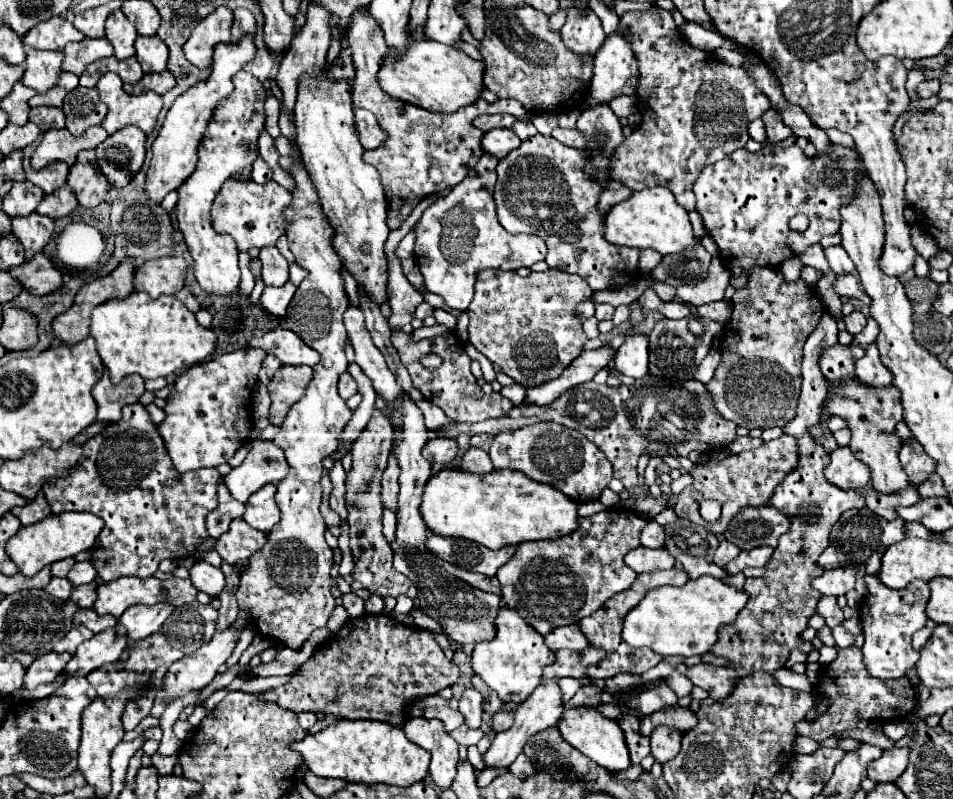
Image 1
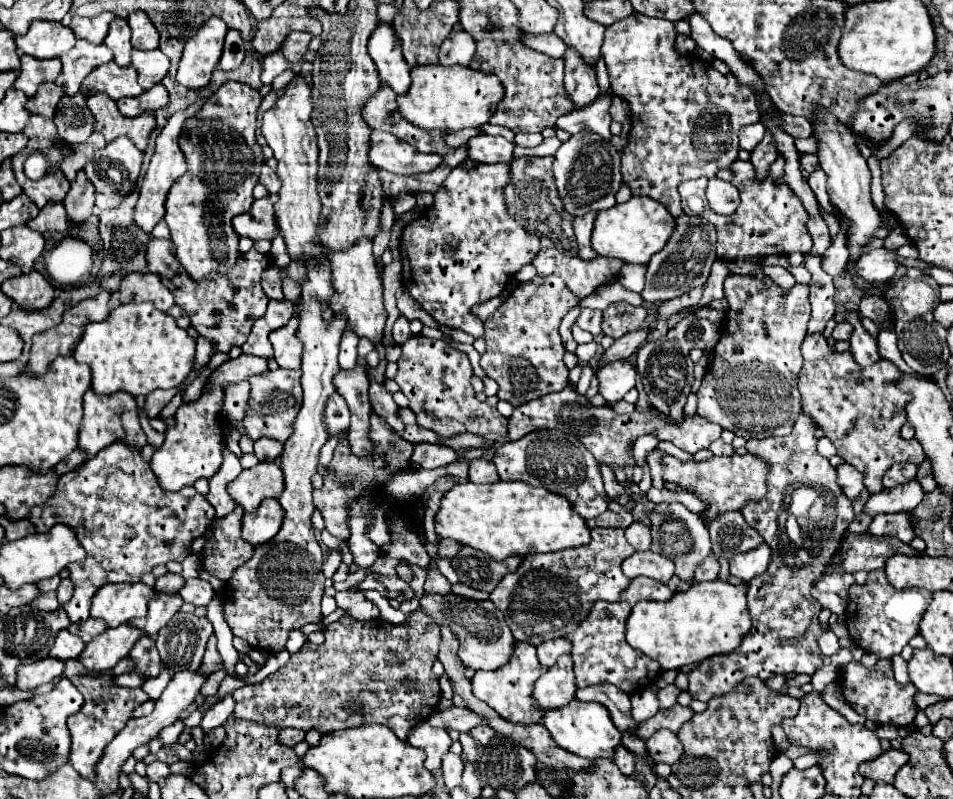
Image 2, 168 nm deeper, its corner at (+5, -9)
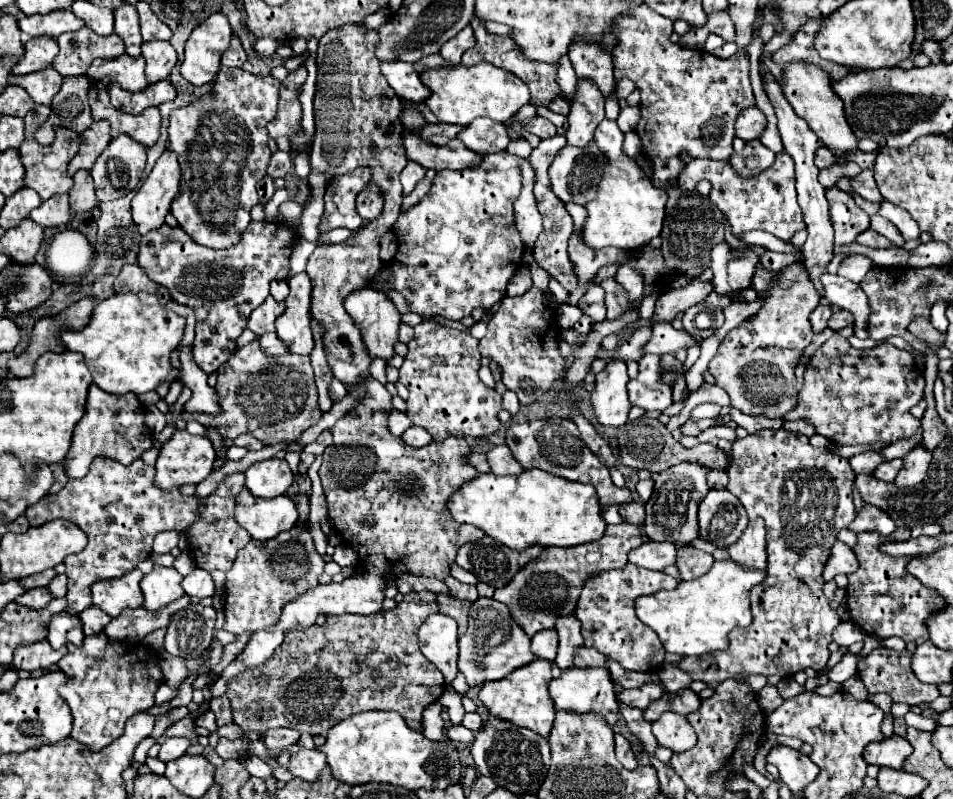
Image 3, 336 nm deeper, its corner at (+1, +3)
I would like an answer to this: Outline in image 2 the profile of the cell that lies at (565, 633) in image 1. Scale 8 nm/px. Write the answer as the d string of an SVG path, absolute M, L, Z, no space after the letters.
M554 638L554 640L548 640L548 642L540 644L536 650L538 650L540 664L546 666L546 668L550 668L552 664L556 664L558 656L568 654L572 650L572 646L570 646L570 642L566 638Z

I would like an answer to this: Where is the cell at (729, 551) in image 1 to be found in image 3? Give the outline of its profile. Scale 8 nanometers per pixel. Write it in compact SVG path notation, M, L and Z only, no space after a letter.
M682 546L678 548L678 558L676 558L676 566L680 570L682 580L694 580L696 576L706 574L714 564L714 556L706 554L694 546Z

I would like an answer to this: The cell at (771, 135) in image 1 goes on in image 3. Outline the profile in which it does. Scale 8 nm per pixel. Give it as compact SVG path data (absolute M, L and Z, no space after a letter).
M758 138L756 140L750 140L744 148L744 152L740 154L732 154L730 156L730 164L734 164L734 170L742 176L742 178L748 178L748 176L754 176L766 168L772 166L776 154L766 148Z

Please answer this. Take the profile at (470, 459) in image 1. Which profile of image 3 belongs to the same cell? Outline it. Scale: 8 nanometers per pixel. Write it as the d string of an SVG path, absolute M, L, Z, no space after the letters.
M504 444L488 450L486 460L488 460L490 470L494 474L520 474L520 472L524 472L524 468L514 460L512 452Z

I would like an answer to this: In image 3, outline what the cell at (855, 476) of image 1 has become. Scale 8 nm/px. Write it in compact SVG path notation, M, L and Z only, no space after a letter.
M868 450L868 452L862 452L862 454L850 458L850 466L856 474L872 474L876 470L876 466L880 466L882 462L884 462L884 458L874 450Z

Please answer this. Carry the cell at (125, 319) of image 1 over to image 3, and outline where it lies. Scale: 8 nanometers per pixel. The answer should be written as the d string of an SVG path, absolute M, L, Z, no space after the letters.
M126 292L126 294L114 294L106 300L98 300L90 324L84 326L82 330L66 330L62 332L62 342L66 350L72 352L82 352L86 356L88 370L92 372L92 382L100 386L102 390L110 394L144 394L150 390L156 390L162 382L168 380L172 372L172 362L170 354L180 346L182 334L186 328L186 320L176 316L172 310L162 306L154 294L148 292Z

